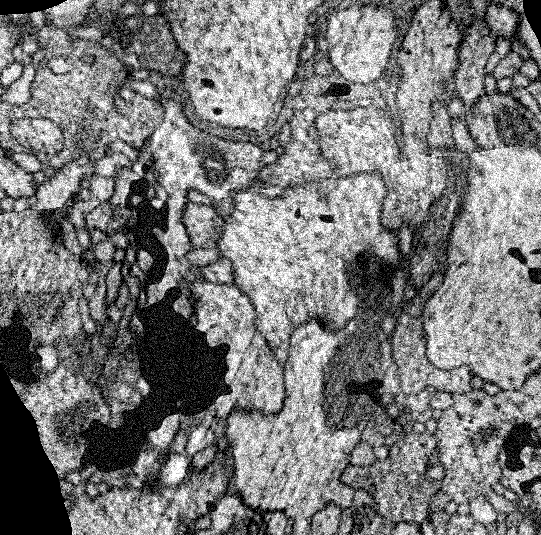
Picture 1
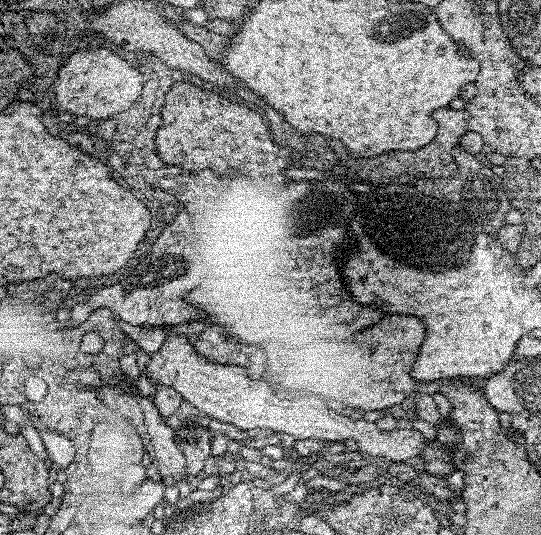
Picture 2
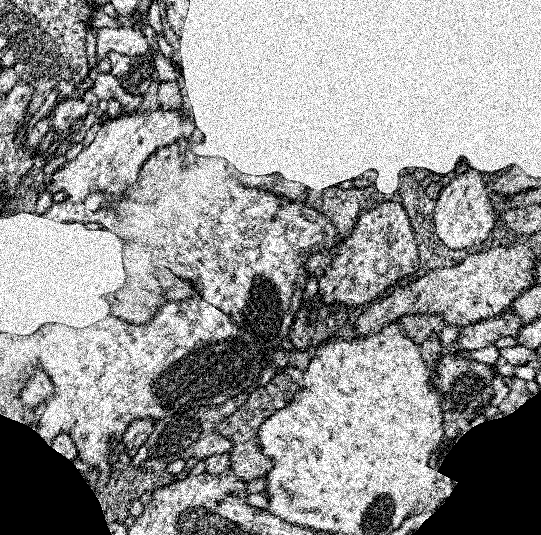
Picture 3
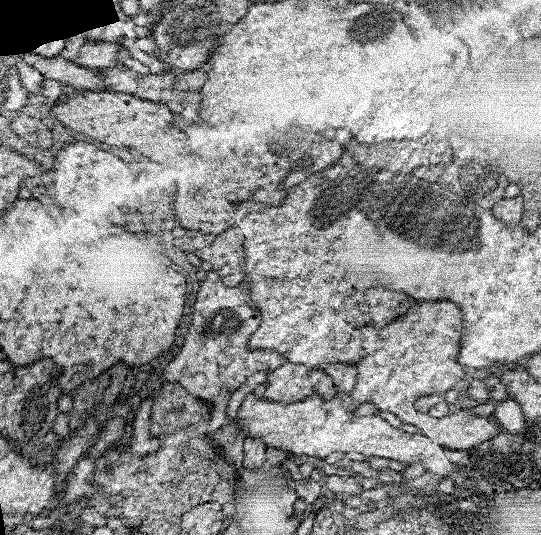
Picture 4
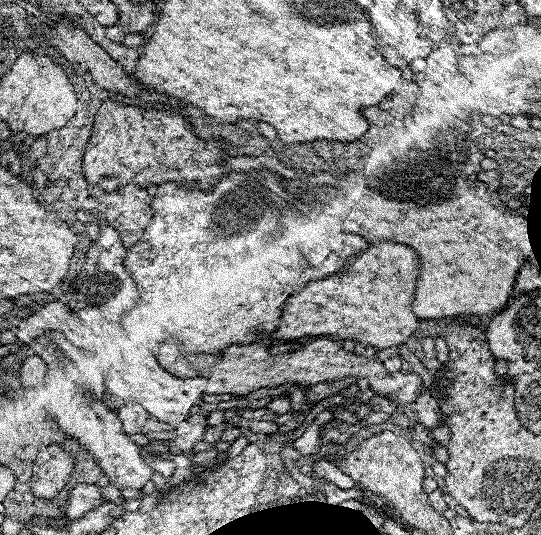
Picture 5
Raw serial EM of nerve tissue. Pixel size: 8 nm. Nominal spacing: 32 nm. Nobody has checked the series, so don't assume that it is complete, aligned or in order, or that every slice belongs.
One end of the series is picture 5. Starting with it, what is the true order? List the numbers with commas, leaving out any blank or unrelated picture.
5, 2, 1, 4, 3

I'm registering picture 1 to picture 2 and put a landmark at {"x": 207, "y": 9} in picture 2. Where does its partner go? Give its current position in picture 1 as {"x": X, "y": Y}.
{"x": 466, "y": 110}

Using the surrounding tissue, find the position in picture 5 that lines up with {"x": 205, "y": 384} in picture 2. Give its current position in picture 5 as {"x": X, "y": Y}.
{"x": 173, "y": 397}

